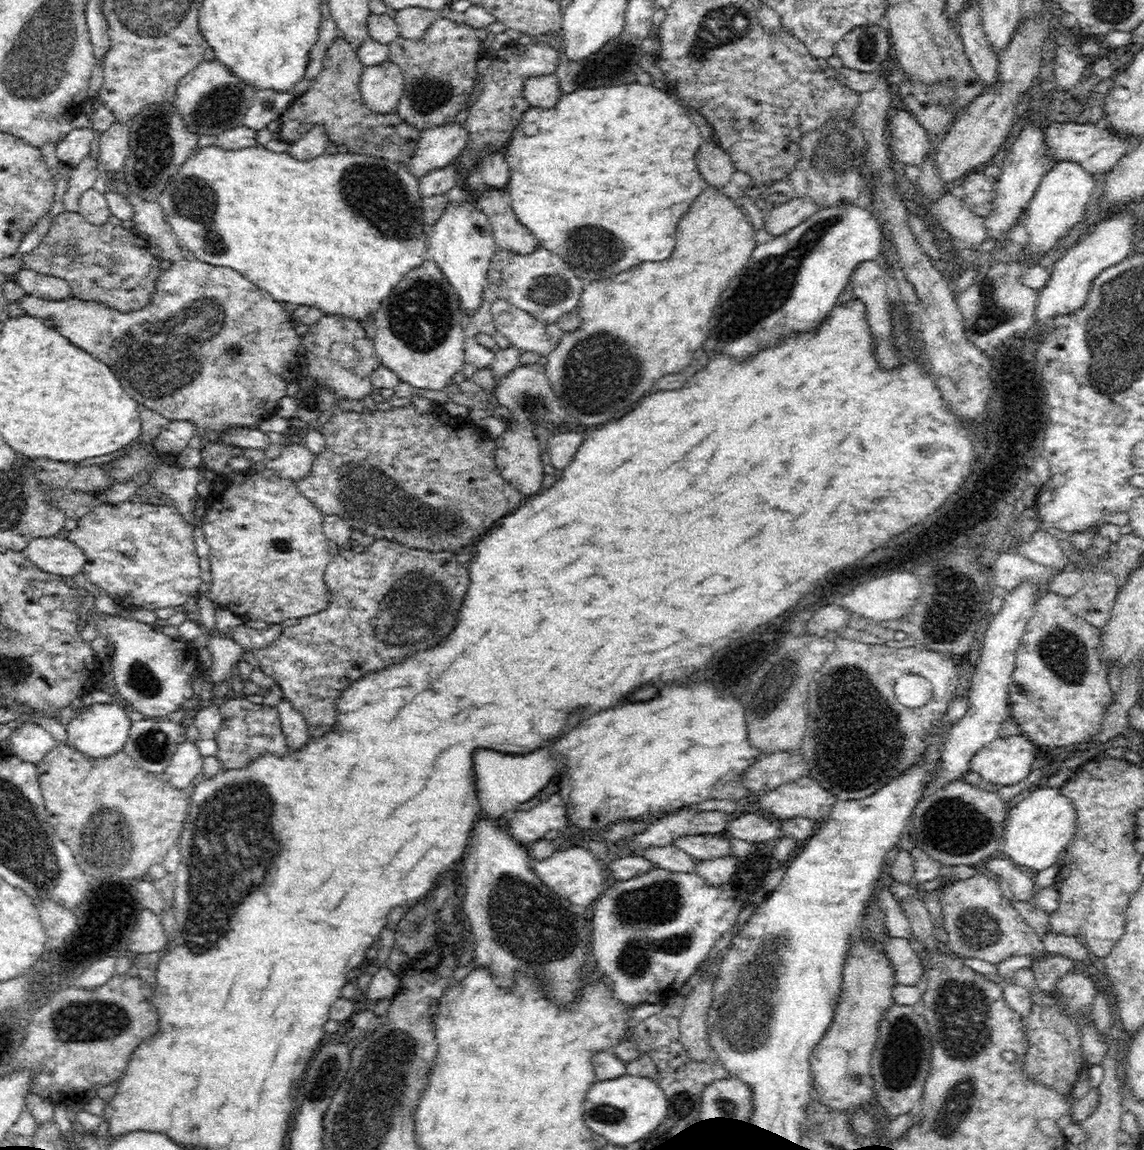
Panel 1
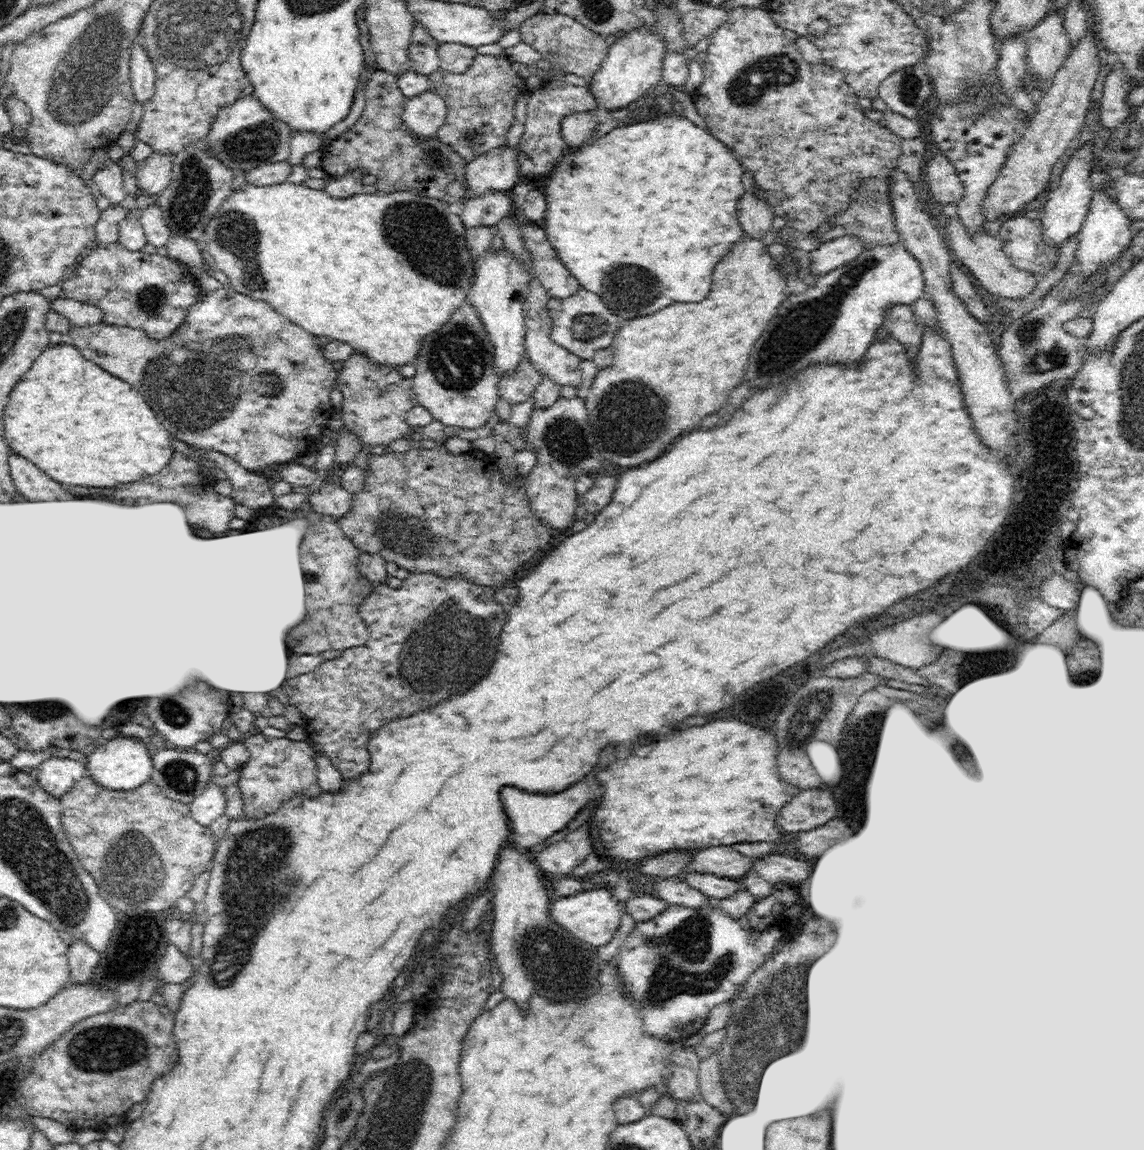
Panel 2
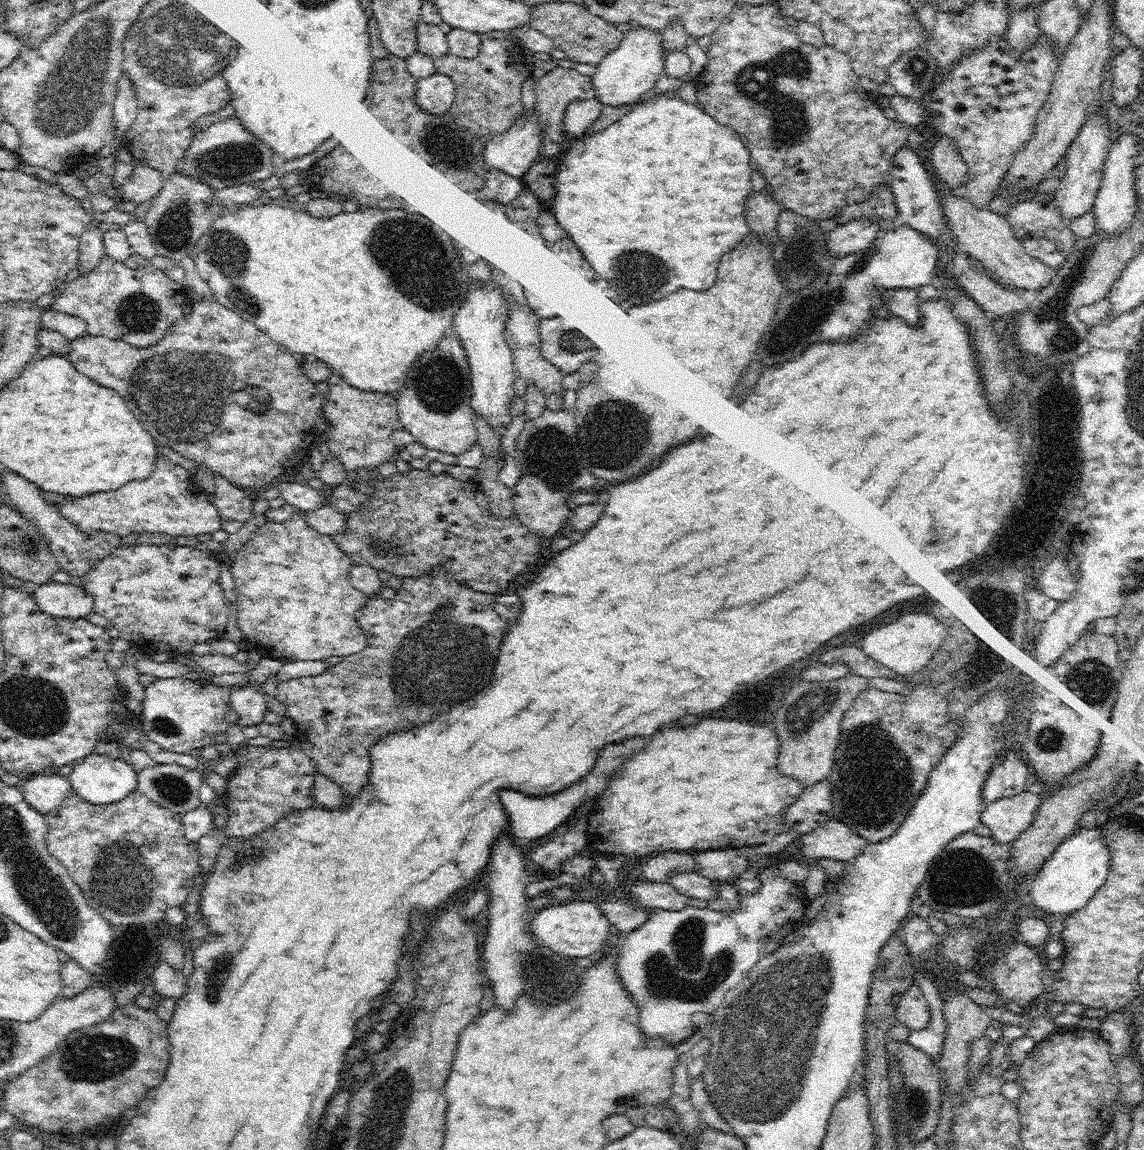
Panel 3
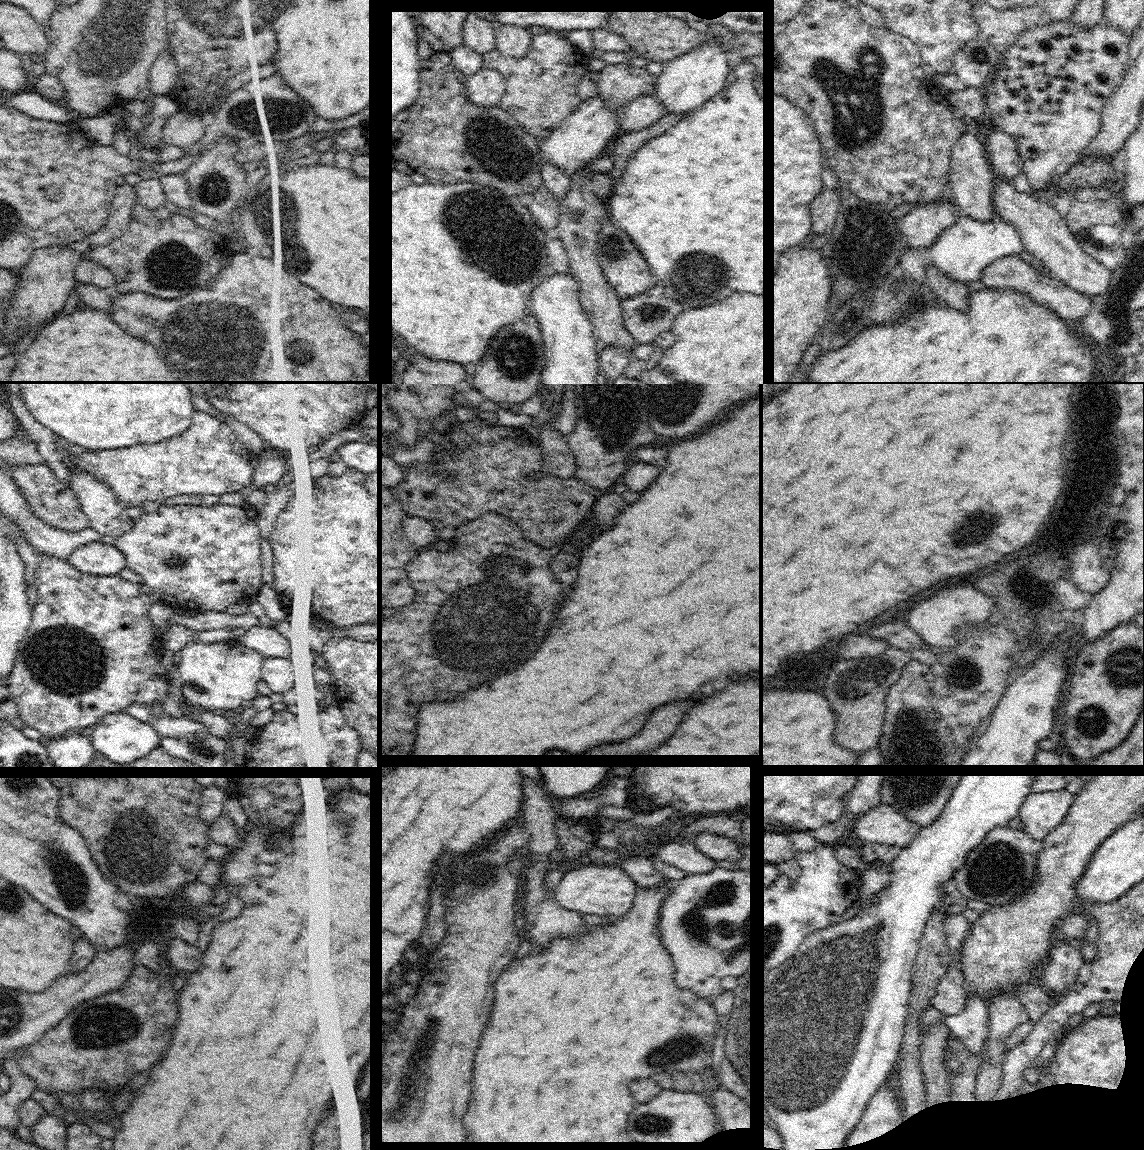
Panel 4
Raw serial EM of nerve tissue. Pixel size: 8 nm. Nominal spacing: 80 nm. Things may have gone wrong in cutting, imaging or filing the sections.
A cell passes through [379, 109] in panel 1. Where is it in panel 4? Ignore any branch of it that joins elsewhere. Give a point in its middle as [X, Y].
[485, 88]

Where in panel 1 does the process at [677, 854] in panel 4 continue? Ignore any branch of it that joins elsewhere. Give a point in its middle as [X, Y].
[669, 857]

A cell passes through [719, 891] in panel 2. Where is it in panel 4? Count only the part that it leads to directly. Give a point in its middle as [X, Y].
[720, 848]

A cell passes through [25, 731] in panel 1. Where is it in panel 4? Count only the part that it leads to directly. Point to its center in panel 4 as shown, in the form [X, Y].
[69, 755]

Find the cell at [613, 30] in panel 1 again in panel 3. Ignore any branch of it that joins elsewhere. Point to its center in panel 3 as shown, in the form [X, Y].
[629, 72]

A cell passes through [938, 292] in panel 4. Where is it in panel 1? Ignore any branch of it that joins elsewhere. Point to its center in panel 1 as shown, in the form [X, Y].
[870, 280]

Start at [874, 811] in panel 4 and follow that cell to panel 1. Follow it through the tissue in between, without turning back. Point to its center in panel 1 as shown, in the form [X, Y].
[805, 797]

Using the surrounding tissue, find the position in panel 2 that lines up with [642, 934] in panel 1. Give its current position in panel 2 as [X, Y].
[666, 975]

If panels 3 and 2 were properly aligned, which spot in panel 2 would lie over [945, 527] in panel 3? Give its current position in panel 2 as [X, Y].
[938, 536]

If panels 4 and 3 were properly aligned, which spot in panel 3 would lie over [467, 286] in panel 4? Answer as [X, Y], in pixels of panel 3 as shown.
[393, 318]

